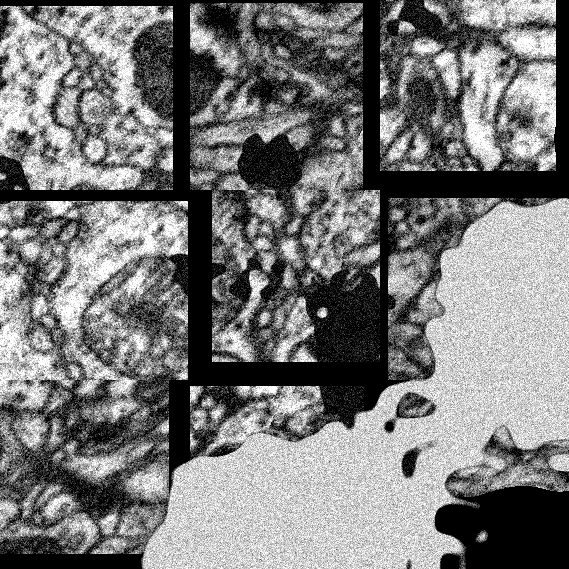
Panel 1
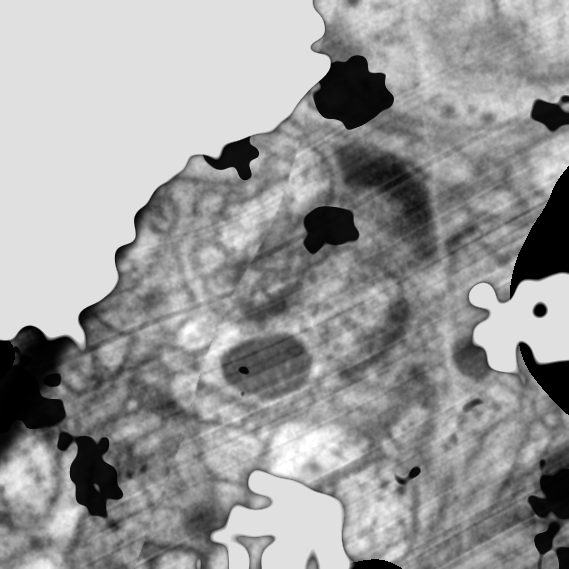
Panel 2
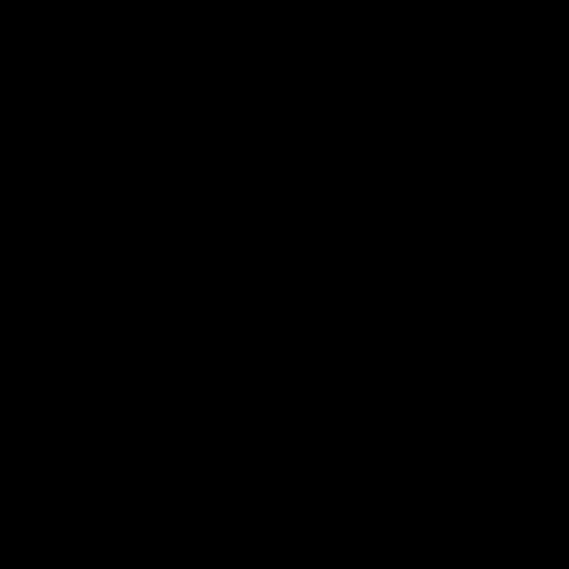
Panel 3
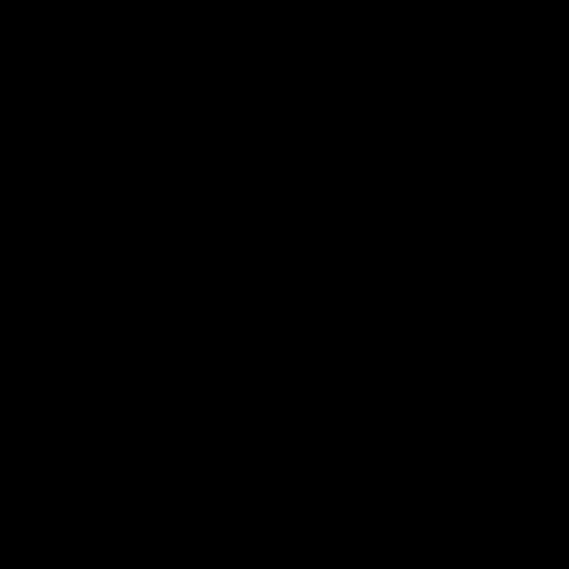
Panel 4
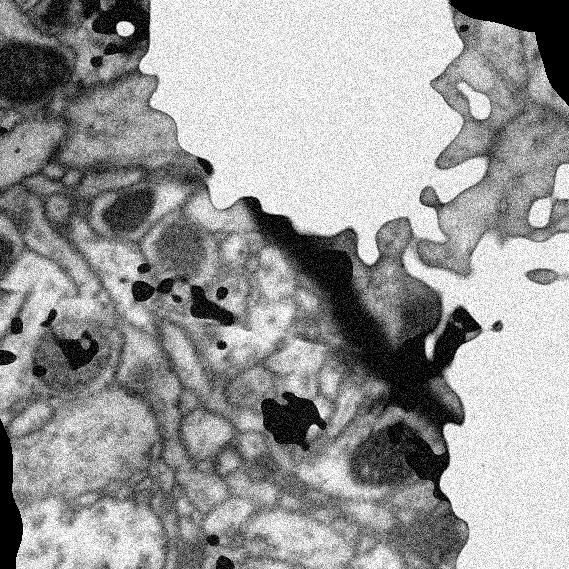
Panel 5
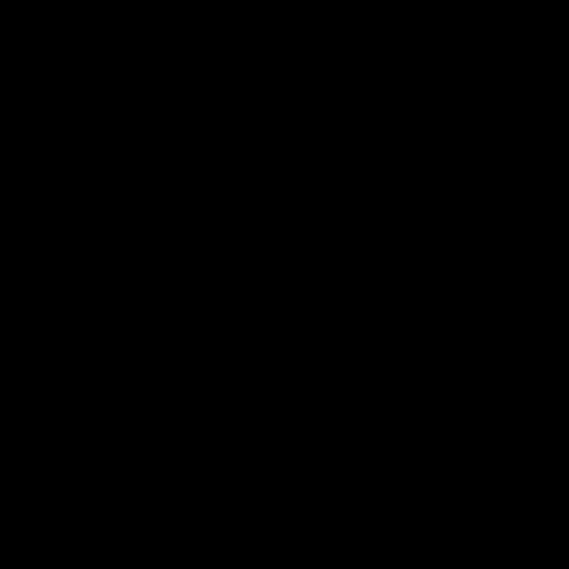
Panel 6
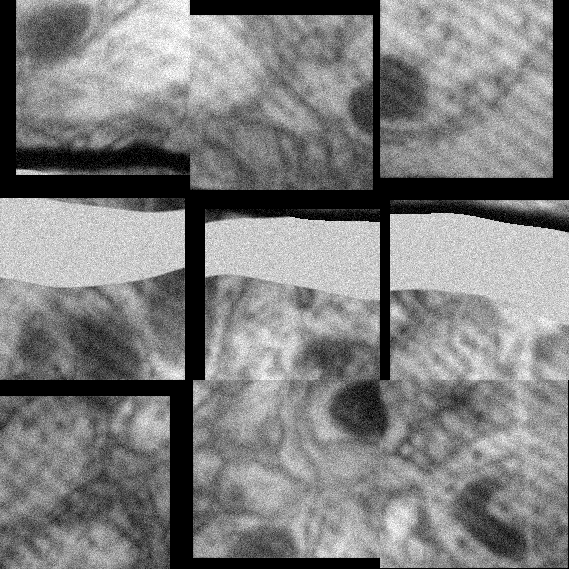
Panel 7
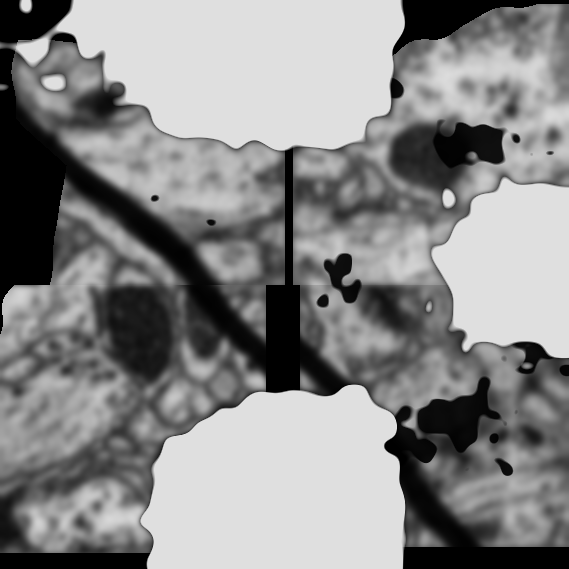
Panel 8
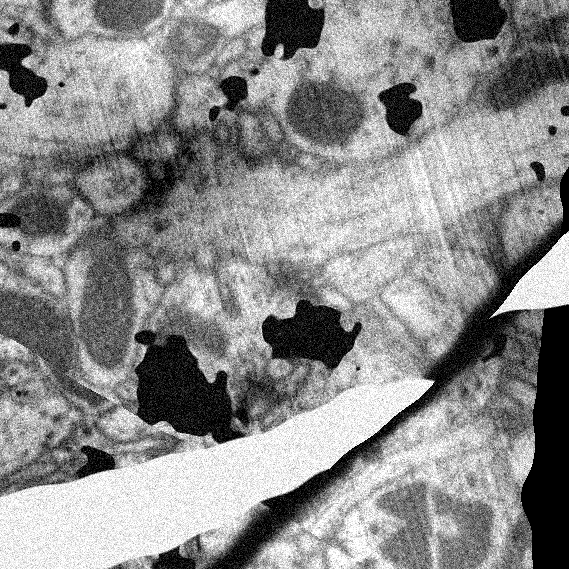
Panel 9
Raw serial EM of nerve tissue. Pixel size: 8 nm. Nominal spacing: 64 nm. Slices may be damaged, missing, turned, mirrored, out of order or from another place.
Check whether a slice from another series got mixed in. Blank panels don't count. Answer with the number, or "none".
1

